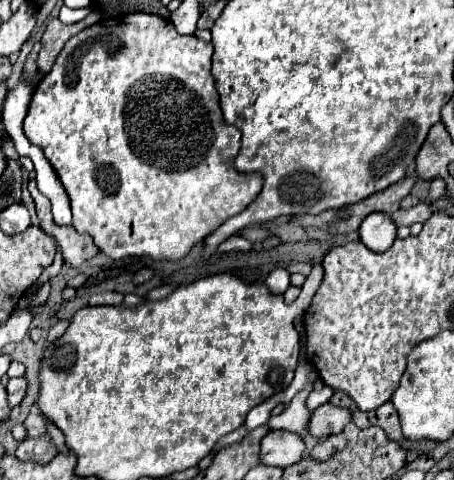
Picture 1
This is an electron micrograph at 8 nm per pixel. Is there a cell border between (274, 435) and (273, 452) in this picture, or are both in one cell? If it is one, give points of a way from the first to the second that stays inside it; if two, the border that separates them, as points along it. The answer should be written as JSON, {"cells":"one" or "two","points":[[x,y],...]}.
{"cells":"one","points":[[277,444]]}

